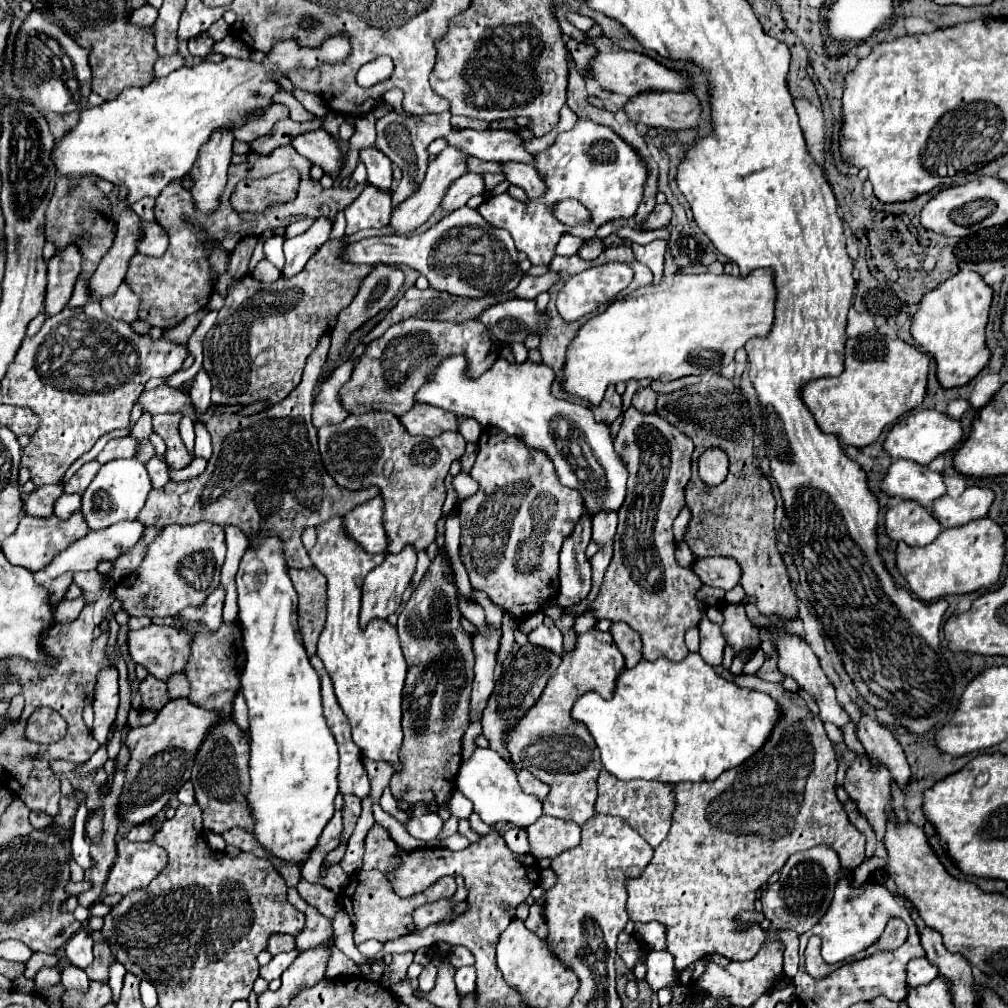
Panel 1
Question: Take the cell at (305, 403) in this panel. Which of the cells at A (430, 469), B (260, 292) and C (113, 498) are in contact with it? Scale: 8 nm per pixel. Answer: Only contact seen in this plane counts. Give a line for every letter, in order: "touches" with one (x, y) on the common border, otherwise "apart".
A: touches (332, 476)
B: touches (301, 375)
C: touches (144, 504)

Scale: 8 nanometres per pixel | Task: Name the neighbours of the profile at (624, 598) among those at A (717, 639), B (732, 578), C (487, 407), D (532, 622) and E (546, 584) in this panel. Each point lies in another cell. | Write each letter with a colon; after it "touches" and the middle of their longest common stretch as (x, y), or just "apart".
A: touches (700, 613)
B: touches (697, 576)
C: touches (627, 472)
D: apart
E: apart

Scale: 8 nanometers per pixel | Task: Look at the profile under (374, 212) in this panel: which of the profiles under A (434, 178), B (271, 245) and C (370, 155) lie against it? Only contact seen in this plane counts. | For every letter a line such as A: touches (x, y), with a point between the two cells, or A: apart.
A: touches (390, 218)
B: apart
C: touches (377, 186)

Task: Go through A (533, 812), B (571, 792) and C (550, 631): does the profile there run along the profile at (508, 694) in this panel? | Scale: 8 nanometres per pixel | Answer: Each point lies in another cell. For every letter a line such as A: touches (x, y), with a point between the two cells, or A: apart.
A: touches (500, 754)
B: touches (529, 710)
C: touches (545, 649)

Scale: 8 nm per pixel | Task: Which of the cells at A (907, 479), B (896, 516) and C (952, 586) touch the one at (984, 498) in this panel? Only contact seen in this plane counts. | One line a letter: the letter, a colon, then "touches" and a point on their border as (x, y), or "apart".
A: touches (937, 498)
B: touches (936, 518)
C: touches (965, 523)

